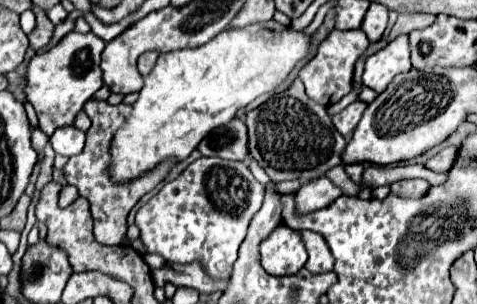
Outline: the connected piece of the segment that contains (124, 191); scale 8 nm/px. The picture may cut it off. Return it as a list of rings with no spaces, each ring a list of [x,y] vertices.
[[[88,101],[84,105],[84,111],[92,121],[92,127],[86,133],[86,147],[84,147],[84,151],[80,155],[74,155],[74,157],[68,159],[62,173],[64,173],[66,181],[70,185],[74,185],[80,191],[80,195],[90,201],[96,241],[100,241],[104,245],[124,245],[124,241],[126,241],[126,217],[128,217],[130,209],[140,201],[142,195],[152,191],[168,175],[168,171],[172,169],[174,163],[164,161],[152,173],[146,173],[144,177],[140,177],[140,179],[136,179],[132,183],[126,183],[126,185],[112,183],[110,177],[108,177],[108,147],[110,147],[110,141],[112,141],[116,129],[130,115],[132,107],[124,105],[124,103],[108,105],[106,101]]]

